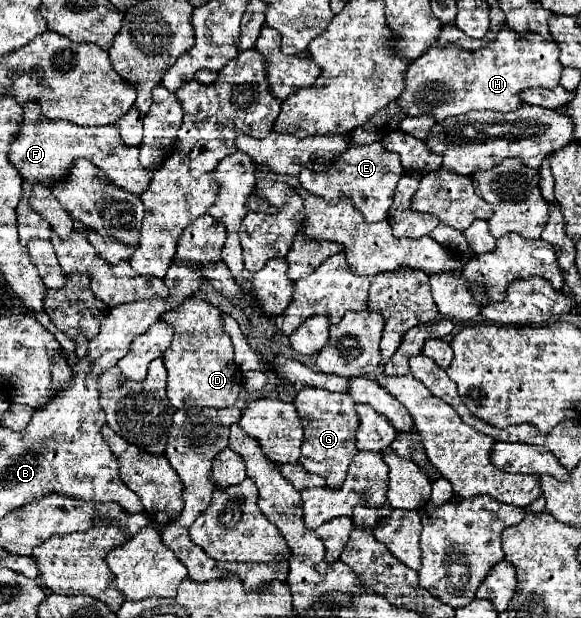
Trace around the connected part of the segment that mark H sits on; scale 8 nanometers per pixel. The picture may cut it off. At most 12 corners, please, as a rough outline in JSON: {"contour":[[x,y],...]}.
{"contour":[[499,29],[479,51],[431,45],[399,107],[435,121],[515,111],[563,65],[553,39]]}

